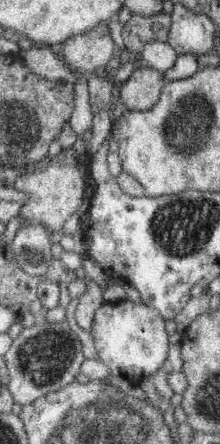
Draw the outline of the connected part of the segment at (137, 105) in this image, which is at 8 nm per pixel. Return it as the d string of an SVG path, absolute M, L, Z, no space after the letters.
M141 66L134 70L120 89L125 110L146 111L152 108L158 102L166 81L163 73L151 67Z

